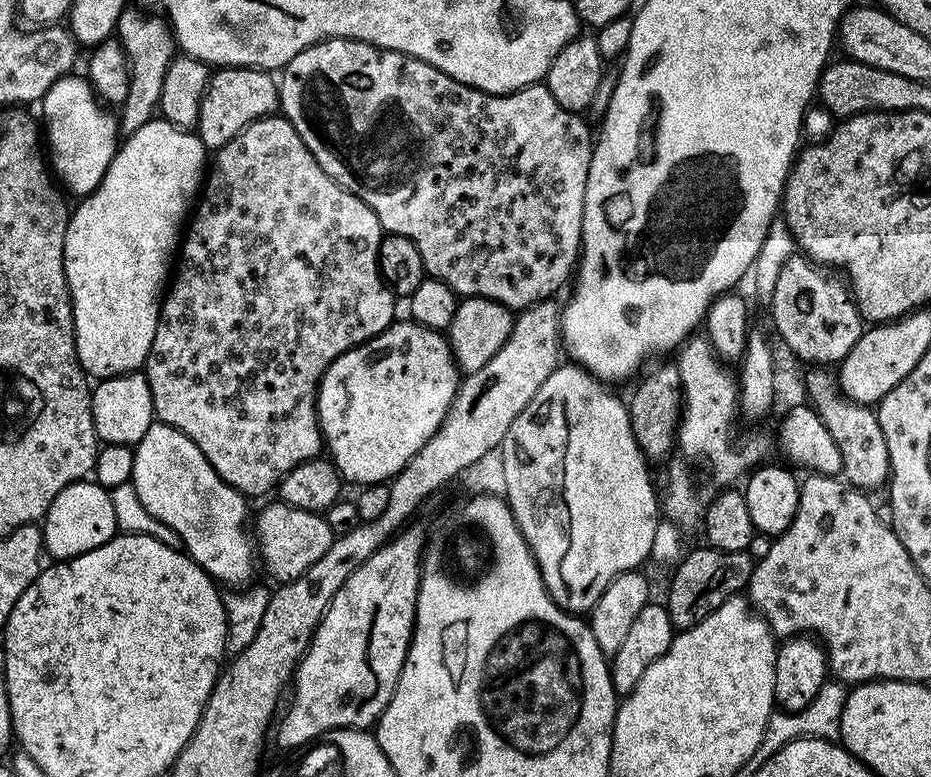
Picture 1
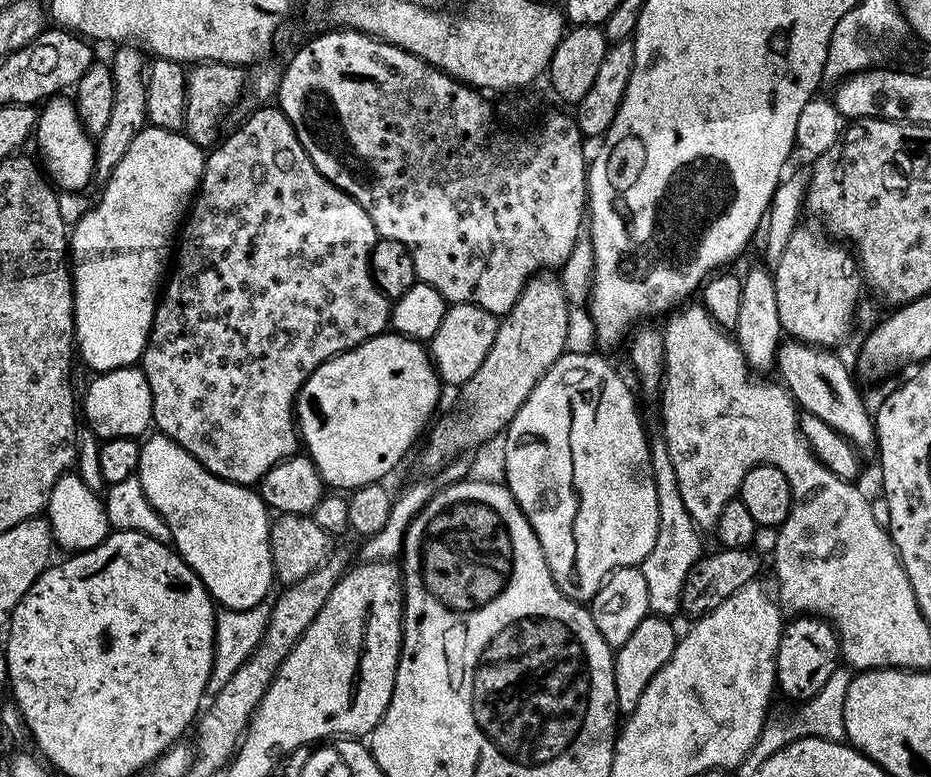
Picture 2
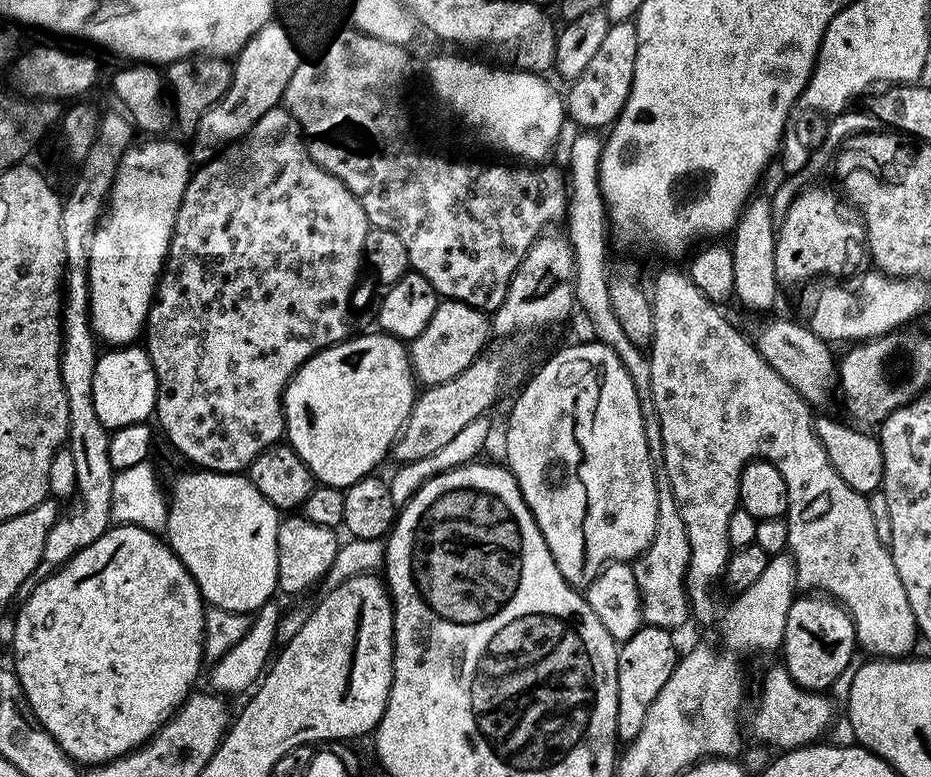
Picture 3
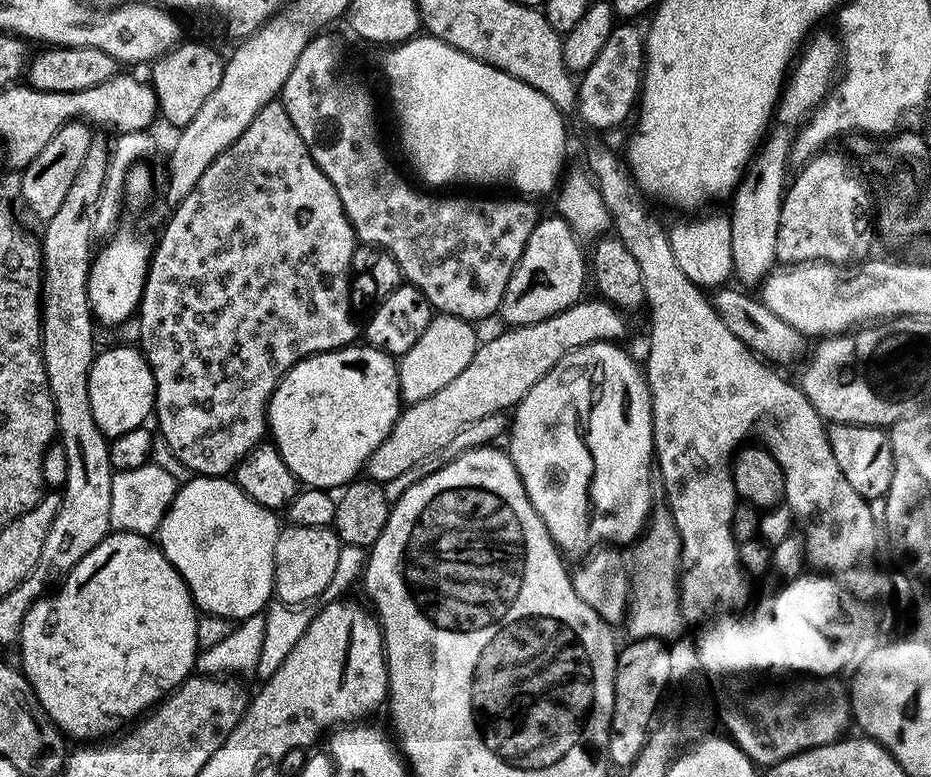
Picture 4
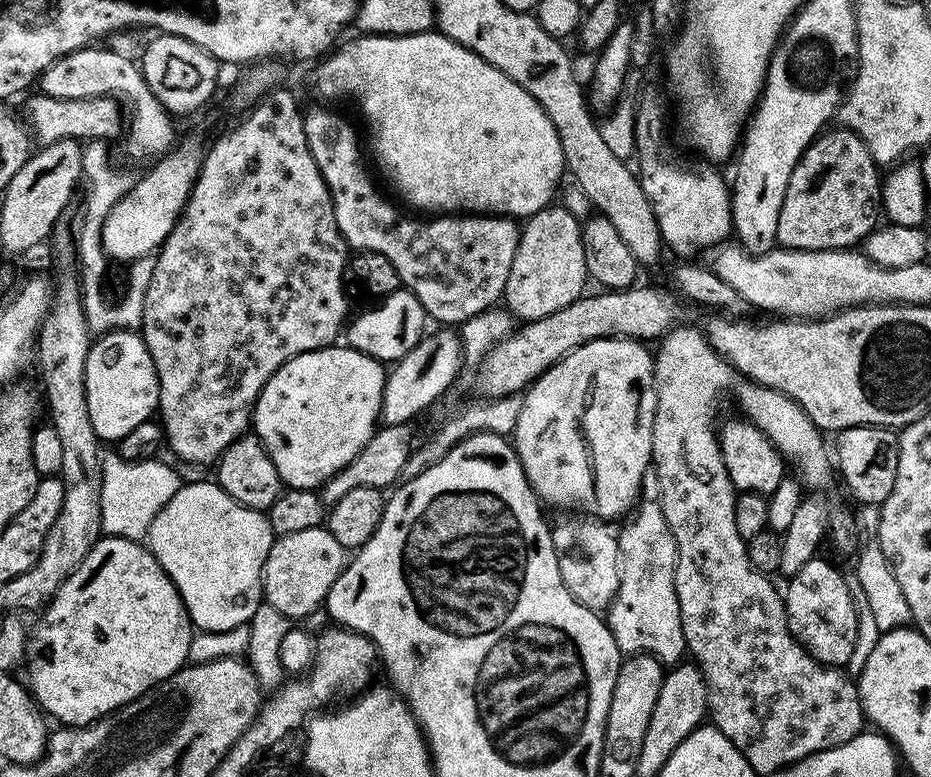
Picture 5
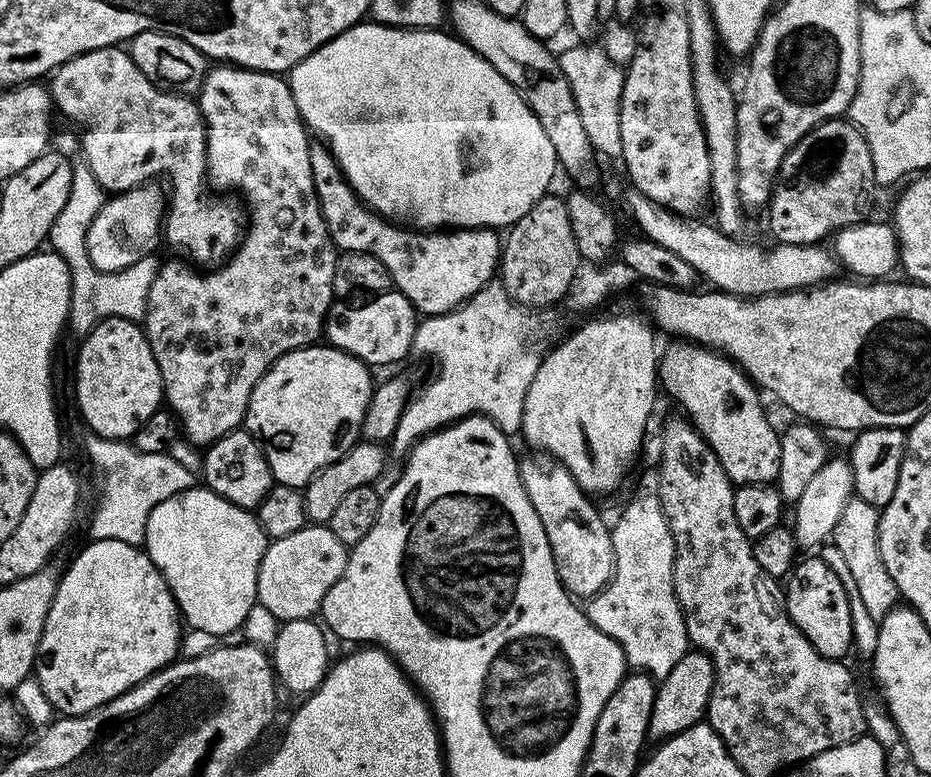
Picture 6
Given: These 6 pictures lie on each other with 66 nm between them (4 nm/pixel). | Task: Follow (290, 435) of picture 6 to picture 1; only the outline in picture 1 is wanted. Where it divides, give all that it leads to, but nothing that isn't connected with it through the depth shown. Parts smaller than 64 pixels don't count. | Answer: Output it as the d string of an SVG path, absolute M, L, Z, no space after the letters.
M411 318L402 320L393 322L373 340L338 357L324 371L316 390L316 421L320 424L327 455L341 477L345 481L353 480L356 486L382 484L397 476L402 466L406 466L406 462L430 442L438 426L442 426L460 388L462 373L456 366L447 335L417 324Z

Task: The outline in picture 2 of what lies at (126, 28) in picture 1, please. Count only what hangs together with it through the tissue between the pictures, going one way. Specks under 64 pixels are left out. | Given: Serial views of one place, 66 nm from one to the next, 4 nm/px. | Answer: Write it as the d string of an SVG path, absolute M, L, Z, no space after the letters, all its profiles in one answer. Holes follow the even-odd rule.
M120 46L110 59L112 77L116 86L114 98L114 110L110 110L110 122L102 130L102 134L95 137L96 145L96 168L95 179L107 182L112 177L112 171L122 162L122 154L130 150L130 142L138 138L138 134L148 124L148 111L146 110L146 79L145 53L136 46ZM144 55L144 56L143 56Z

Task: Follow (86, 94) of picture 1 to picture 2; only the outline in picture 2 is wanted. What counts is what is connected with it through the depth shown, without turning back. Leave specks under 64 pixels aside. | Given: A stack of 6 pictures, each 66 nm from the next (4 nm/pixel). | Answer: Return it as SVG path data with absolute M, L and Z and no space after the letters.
M57 94L39 109L41 112L38 112L34 120L34 144L36 140L37 150L44 155L42 168L47 179L57 189L65 188L68 192L80 192L89 181L93 181L96 145L93 137L85 130L84 123L80 121L80 113L77 112L75 103L66 97L67 95Z

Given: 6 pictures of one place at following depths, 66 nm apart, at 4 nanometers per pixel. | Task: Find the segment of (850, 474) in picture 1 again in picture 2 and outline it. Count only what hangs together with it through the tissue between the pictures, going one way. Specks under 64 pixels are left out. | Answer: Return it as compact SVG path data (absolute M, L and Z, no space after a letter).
M788 338L776 351L775 371L780 372L779 379L803 411L822 418L822 422L829 426L834 426L834 430L846 437L856 447L857 452L875 453L876 426L873 413L870 408L868 412L864 405L843 358L835 356L836 354L835 351L818 348L814 344L804 344L800 340Z

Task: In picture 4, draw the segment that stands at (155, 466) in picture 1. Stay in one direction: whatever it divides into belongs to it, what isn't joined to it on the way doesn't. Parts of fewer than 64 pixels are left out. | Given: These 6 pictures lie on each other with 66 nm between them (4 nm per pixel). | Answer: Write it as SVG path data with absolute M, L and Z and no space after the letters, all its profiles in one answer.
M193 475L179 485L172 505L162 518L158 529L158 546L174 570L186 582L192 600L201 613L220 616L222 619L239 622L251 615L263 613L274 596L276 563L274 550L282 531L276 521L277 513L264 508L236 485L235 479L223 476Z

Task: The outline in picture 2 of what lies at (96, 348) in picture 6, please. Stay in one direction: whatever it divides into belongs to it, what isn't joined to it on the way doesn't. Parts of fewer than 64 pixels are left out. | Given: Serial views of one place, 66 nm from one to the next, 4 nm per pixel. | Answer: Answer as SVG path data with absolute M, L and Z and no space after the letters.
M143 367L115 368L91 378L88 389L82 392L82 416L88 419L87 427L92 435L101 441L143 437L152 424L152 391Z

